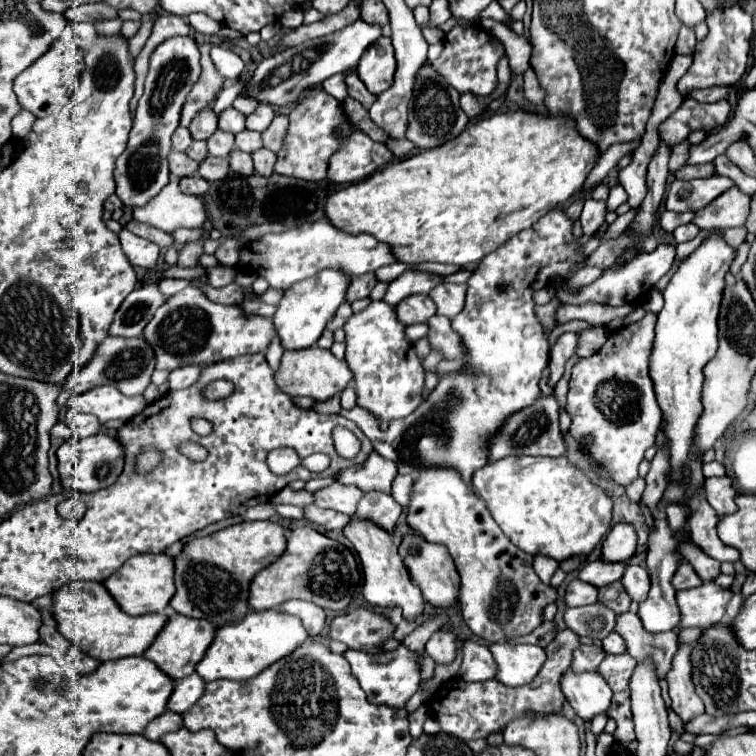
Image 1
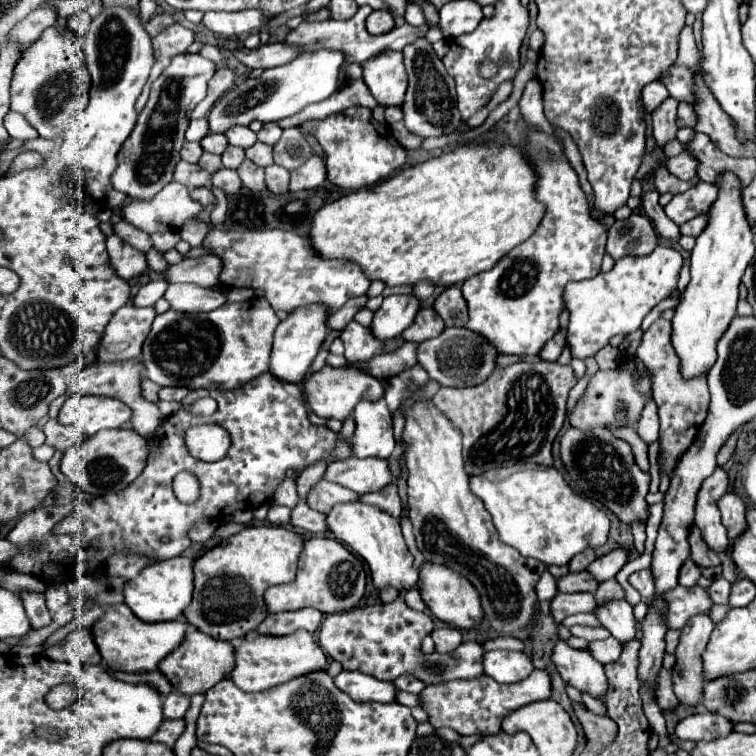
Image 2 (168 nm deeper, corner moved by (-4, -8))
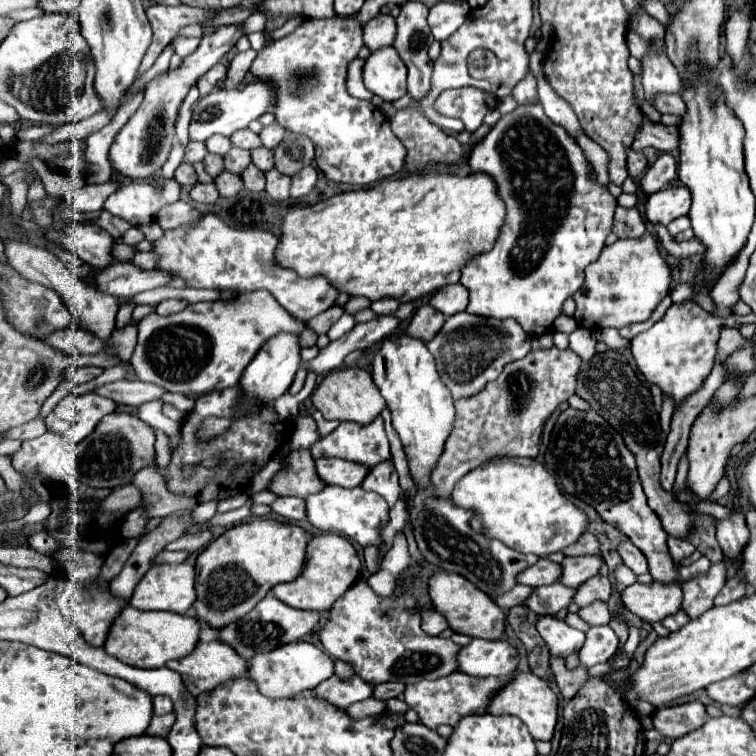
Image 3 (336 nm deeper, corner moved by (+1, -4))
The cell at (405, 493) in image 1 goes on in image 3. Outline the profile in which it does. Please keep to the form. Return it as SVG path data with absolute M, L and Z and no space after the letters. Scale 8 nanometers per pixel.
M357 581L331 607L327 623L319 631L319 639L331 657L349 663L353 667L355 675L359 675L361 679L365 679L367 683L373 683L373 685L385 683L385 681L401 681L401 683L409 685L409 683L417 683L423 679L439 679L439 677L455 673L459 667L457 655L459 655L461 647L455 645L451 639L427 635L421 629L421 615L415 611L417 607L419 607L419 603L411 593L379 597L371 591L371 587L365 581Z

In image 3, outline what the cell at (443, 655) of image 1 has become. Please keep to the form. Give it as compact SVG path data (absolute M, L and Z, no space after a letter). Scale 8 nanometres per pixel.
M421 611L423 615L423 631L427 635L439 635L443 629L447 629L447 621L443 615L439 615L437 611Z

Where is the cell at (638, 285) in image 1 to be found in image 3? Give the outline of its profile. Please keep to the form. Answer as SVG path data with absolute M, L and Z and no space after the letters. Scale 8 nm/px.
M645 233L641 239L615 241L603 247L601 257L591 263L585 271L583 287L573 295L577 303L575 321L579 327L605 329L605 327L627 327L631 323L645 321L657 303L671 289L671 265L661 253L657 237Z

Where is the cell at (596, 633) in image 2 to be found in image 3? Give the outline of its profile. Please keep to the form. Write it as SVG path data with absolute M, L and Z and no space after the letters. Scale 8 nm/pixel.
M599 601L593 603L593 605L589 605L589 607L579 609L579 617L581 617L583 621L587 621L589 627L605 625L605 623L609 623L609 619L611 619L607 605L605 605L605 603L599 603Z

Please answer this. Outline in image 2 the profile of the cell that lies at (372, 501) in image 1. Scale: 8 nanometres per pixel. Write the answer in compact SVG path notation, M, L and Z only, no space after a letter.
M394 483L382 487L382 491L376 491L376 493L366 493L360 497L362 503L368 503L368 505L376 505L384 511L388 511L392 517L398 517L400 511L402 511L402 503L400 503L400 495L398 495L398 487Z

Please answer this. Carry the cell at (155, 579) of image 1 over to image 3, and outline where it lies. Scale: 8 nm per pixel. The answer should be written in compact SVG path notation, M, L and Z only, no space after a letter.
M189 563L153 565L137 583L129 605L141 611L185 613L195 601L195 569Z

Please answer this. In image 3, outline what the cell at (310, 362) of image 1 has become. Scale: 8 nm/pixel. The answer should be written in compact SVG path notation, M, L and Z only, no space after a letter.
M341 367L337 371L331 371L329 375L325 375L319 381L319 385L315 387L311 401L325 419L355 421L361 425L373 421L385 409L385 399L377 391L377 385L373 383L371 373L367 369L359 369L359 367Z

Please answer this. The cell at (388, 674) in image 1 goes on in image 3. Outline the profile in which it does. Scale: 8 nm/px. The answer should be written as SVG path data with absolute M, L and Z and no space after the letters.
M331 675L323 683L319 683L313 691L315 691L315 695L333 703L335 707L347 709L349 705L371 697L373 685L365 683L359 675L351 675L349 679L341 679L339 675Z

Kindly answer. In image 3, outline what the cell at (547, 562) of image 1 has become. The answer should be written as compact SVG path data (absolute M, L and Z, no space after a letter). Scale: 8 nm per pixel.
M517 585L517 587L513 587L513 591L509 591L509 595L503 595L501 599L497 599L497 603L501 607L515 607L519 603L525 603L527 595L531 595L531 593L533 593L533 587Z

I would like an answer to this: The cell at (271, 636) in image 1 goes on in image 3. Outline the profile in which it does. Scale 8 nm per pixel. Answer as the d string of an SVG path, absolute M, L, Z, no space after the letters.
M295 641L281 645L269 653L257 653L247 661L247 677L257 685L259 693L267 697L293 697L305 689L315 689L317 683L333 675L333 659L309 641Z

